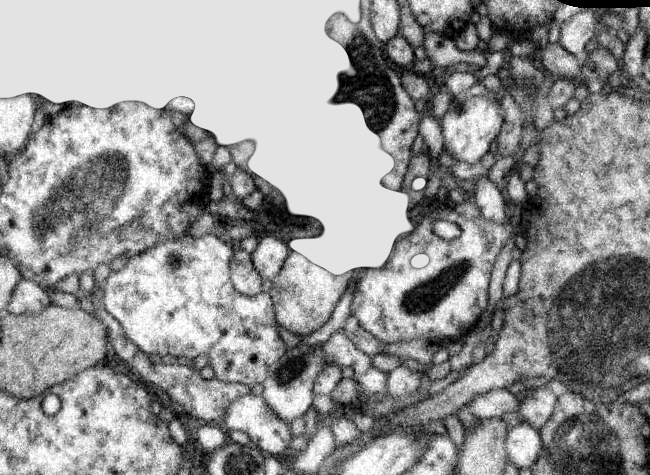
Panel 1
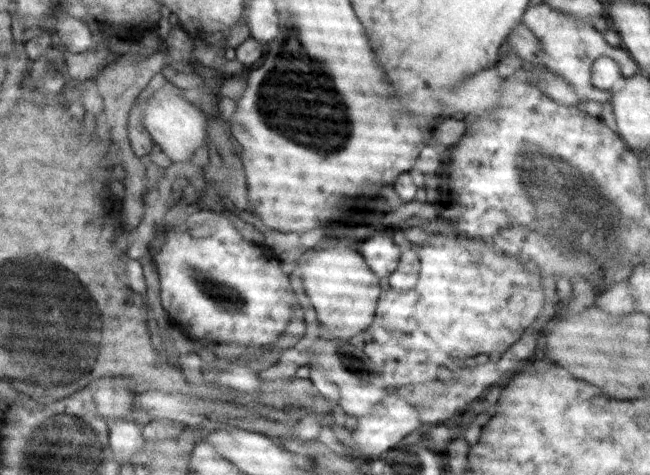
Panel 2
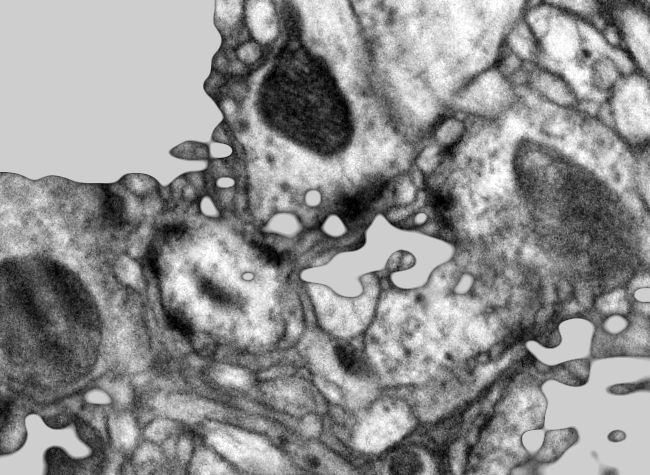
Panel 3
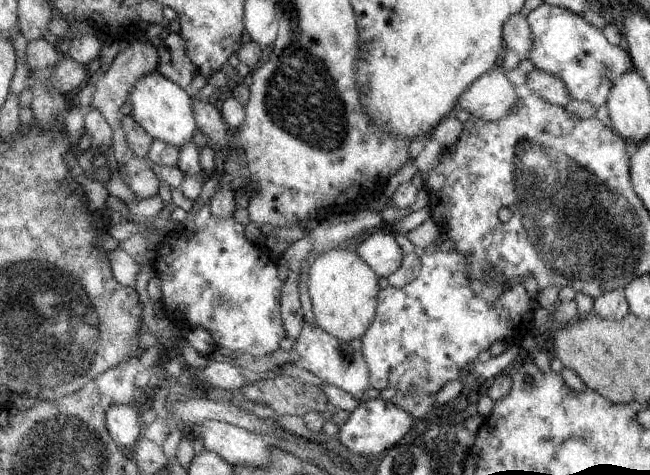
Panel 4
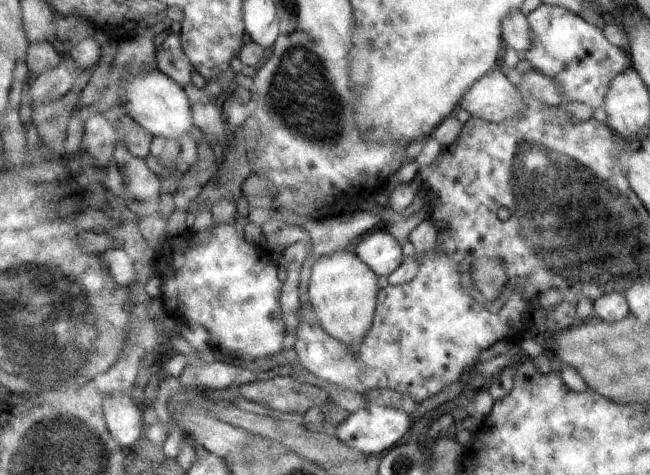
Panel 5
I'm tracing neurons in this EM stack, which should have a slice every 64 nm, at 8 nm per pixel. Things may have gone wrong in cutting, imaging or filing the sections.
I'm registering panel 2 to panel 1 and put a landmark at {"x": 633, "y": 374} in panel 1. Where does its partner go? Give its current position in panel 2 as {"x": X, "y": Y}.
{"x": 16, "y": 374}

